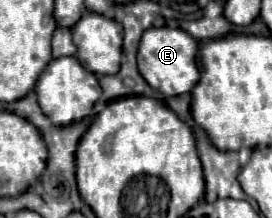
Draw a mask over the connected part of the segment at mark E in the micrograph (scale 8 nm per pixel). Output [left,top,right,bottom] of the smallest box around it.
[138,27,200,97]

